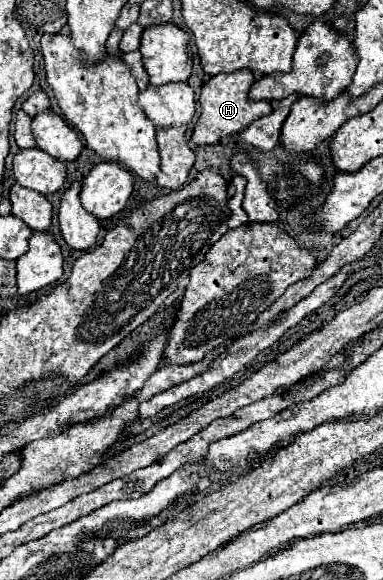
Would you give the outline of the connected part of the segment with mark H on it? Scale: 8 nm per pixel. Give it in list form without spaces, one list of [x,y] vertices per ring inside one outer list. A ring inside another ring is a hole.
[[[237,70],[231,74],[209,78],[201,90],[201,98],[199,98],[201,116],[195,124],[191,140],[195,144],[217,144],[225,136],[231,136],[235,132],[243,132],[253,120],[267,116],[271,110],[271,104],[269,102],[253,102],[247,96],[253,82],[255,82],[255,78],[253,78],[251,70]]]

